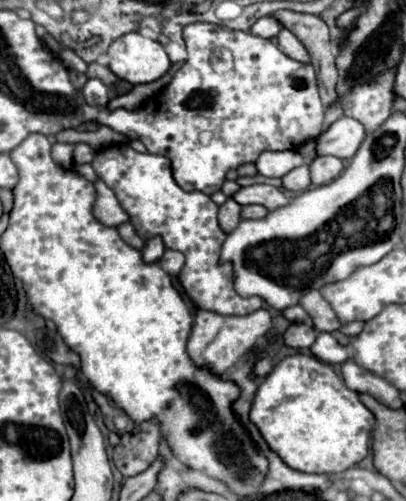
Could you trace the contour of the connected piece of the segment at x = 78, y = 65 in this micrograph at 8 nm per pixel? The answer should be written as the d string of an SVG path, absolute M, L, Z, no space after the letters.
M62 49L60 59L68 69L74 69L74 71L80 71L80 73L86 73L86 69L88 69L88 65L72 49Z

